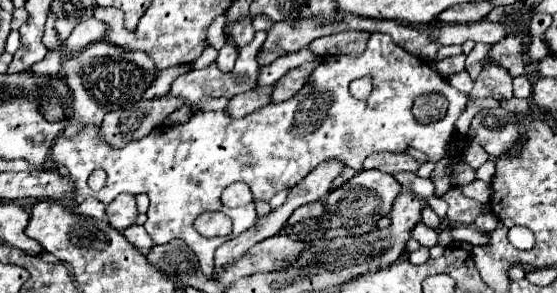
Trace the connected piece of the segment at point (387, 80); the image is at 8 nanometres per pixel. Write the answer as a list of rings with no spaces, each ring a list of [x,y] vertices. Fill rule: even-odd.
[[[371,33],[365,51],[359,57],[341,57],[341,55],[325,57],[321,61],[321,65],[313,71],[313,77],[309,79],[305,89],[301,89],[287,103],[267,105],[247,117],[241,117],[241,119],[227,117],[227,111],[197,111],[195,115],[191,115],[191,119],[187,123],[155,129],[147,137],[127,143],[123,149],[111,149],[105,141],[101,141],[99,127],[87,127],[81,135],[77,135],[73,139],[59,137],[55,141],[53,165],[65,165],[69,169],[71,183],[75,185],[75,195],[71,199],[73,203],[83,203],[87,197],[95,197],[101,203],[109,205],[115,199],[115,195],[119,195],[119,193],[147,193],[151,205],[149,205],[149,213],[147,213],[147,223],[143,227],[147,229],[151,239],[155,243],[169,243],[175,237],[183,239],[195,251],[201,271],[205,275],[211,275],[215,249],[221,243],[235,239],[237,235],[247,231],[247,227],[255,225],[255,209],[253,209],[255,203],[251,203],[247,207],[237,207],[237,209],[229,209],[229,207],[221,205],[219,197],[227,185],[231,185],[235,181],[243,181],[249,185],[255,201],[269,201],[275,193],[295,187],[319,163],[323,163],[331,157],[337,157],[347,167],[355,167],[359,171],[365,157],[369,157],[375,151],[401,153],[407,147],[413,147],[413,149],[423,151],[429,161],[439,161],[445,155],[445,145],[451,141],[451,135],[455,135],[455,121],[465,111],[465,105],[467,105],[465,93],[453,89],[447,83],[447,79],[443,79],[439,73],[435,73],[423,59],[413,57],[411,53],[403,51],[399,45],[395,45],[391,41],[389,35]],[[365,75],[373,79],[373,91],[367,101],[357,101],[349,95],[349,83],[353,79],[365,77]],[[427,93],[445,95],[449,101],[449,109],[443,119],[423,127],[417,119],[413,119],[411,107],[419,95],[427,95]],[[95,169],[103,169],[107,173],[107,183],[99,191],[93,191],[87,185],[87,177]],[[203,211],[225,213],[233,221],[233,233],[229,237],[219,237],[219,239],[201,237],[197,231],[193,231],[193,221]]]

